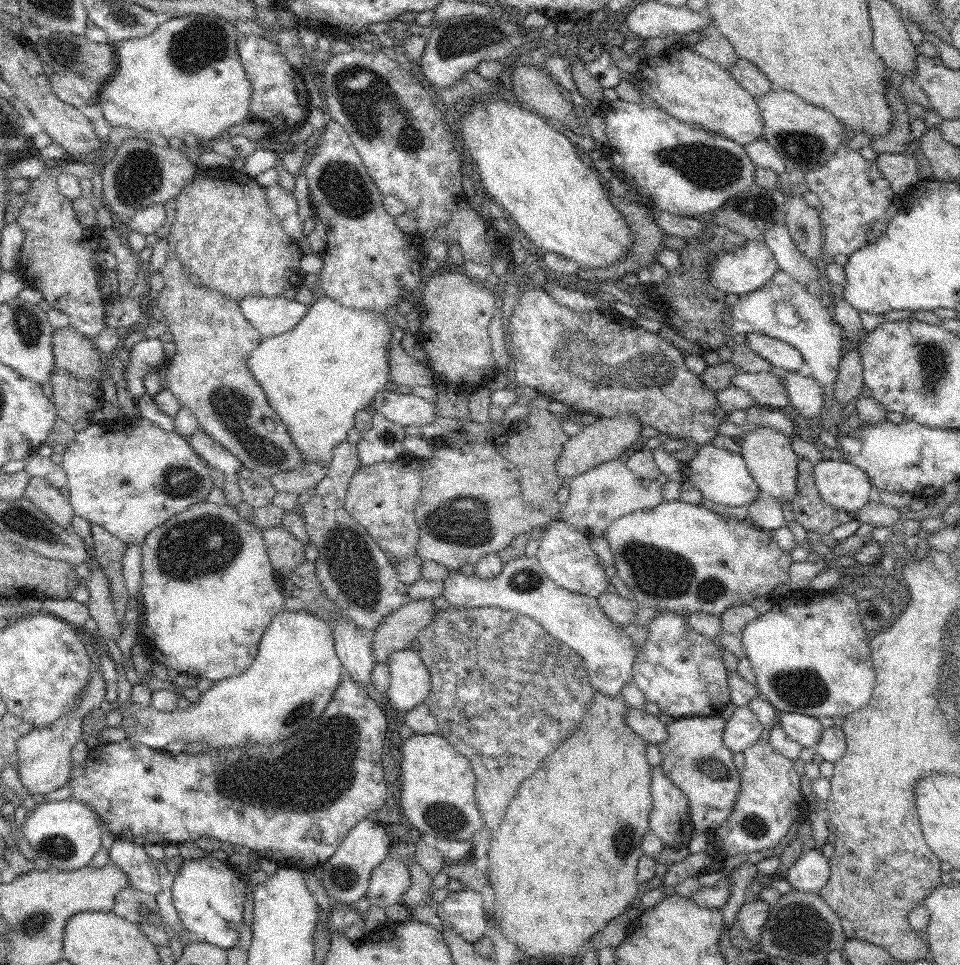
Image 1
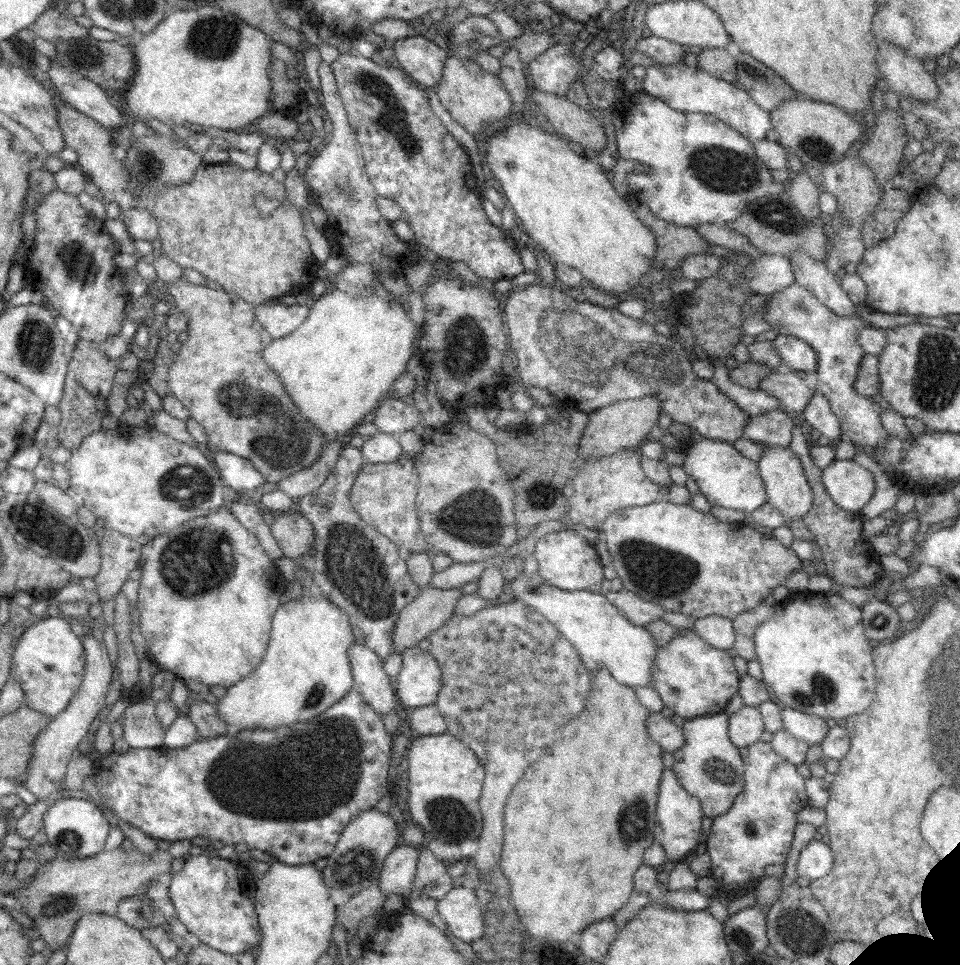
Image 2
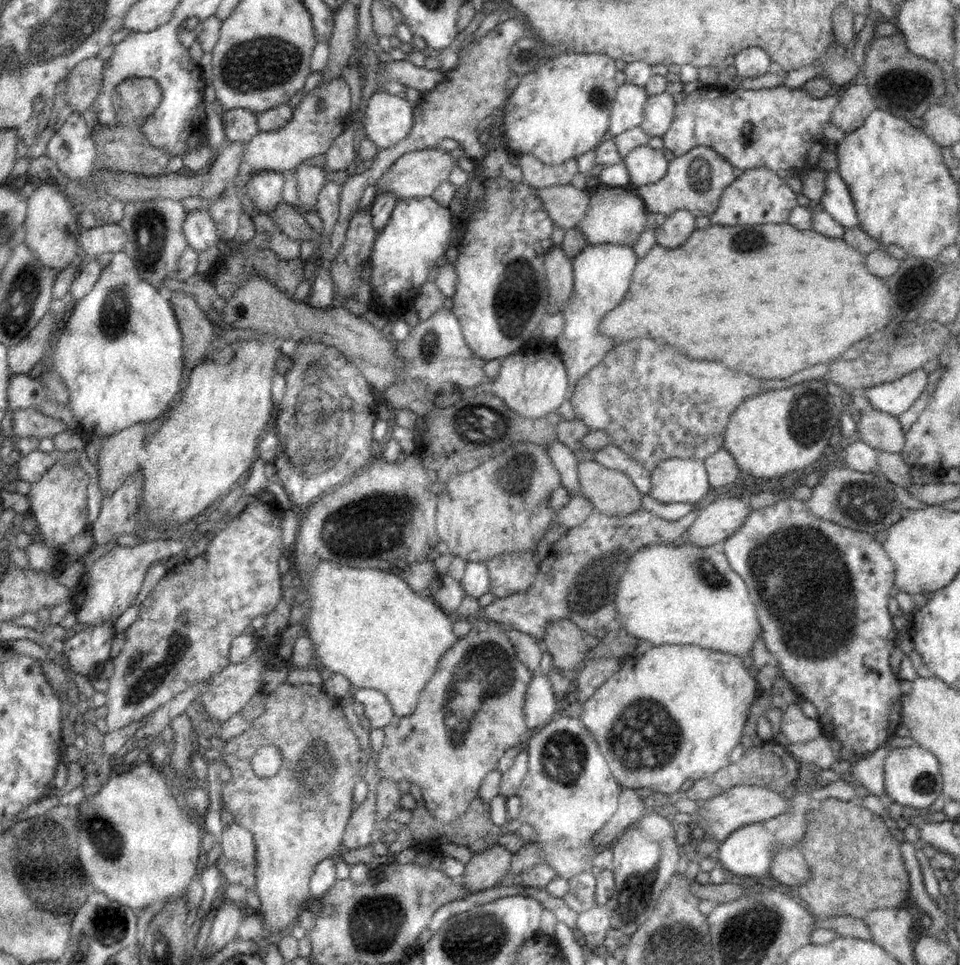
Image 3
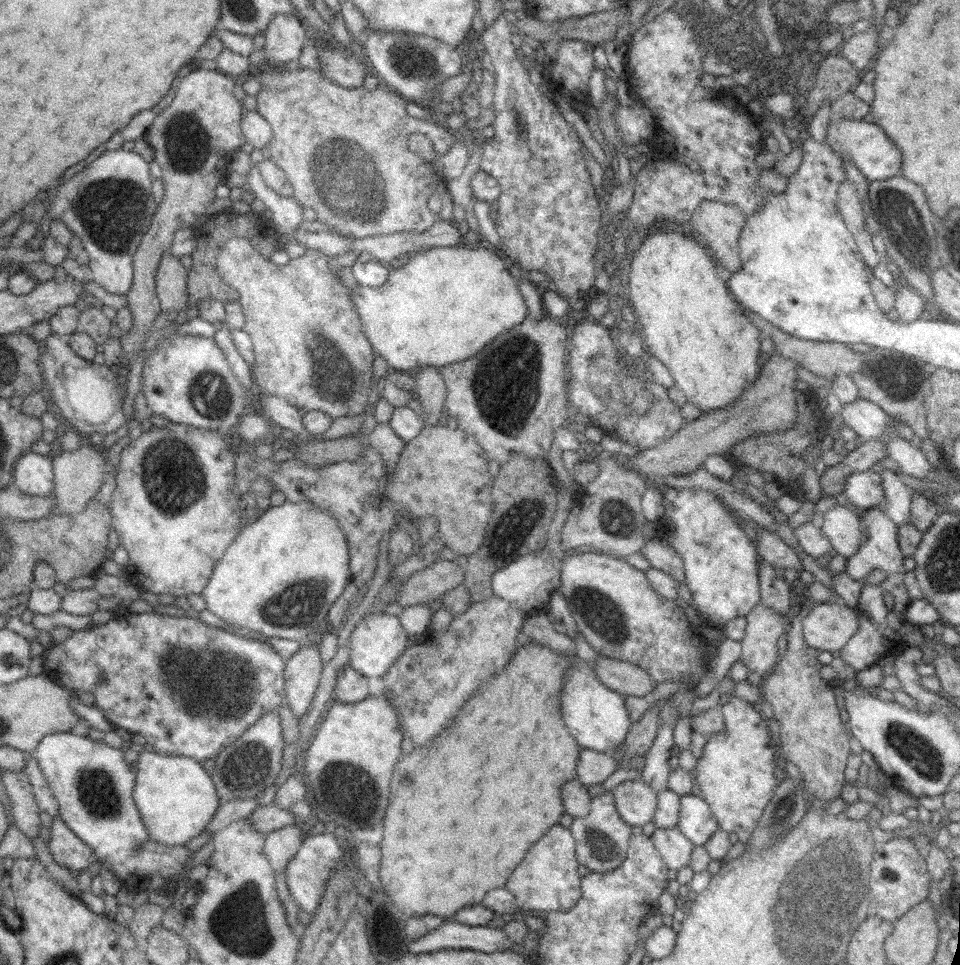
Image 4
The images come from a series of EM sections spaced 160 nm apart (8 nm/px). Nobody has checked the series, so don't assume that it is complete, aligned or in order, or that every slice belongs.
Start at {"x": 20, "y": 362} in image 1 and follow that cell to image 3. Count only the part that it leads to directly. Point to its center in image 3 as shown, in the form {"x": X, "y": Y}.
{"x": 470, "y": 952}

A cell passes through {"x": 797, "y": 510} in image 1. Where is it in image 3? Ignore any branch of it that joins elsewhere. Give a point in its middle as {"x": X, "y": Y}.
{"x": 476, "y": 88}

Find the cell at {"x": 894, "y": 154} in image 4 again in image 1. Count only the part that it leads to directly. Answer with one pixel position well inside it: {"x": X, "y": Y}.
{"x": 652, "y": 19}

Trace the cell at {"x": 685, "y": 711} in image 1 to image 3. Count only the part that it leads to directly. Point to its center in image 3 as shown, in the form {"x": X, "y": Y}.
{"x": 616, "y": 214}

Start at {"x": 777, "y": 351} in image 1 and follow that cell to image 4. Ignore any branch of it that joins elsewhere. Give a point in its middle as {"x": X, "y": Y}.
{"x": 865, "y": 491}

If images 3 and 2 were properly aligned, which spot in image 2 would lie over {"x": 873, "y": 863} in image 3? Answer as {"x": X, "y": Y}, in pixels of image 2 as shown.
{"x": 11, "y": 764}

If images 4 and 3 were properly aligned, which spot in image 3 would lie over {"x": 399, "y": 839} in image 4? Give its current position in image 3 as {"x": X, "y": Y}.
{"x": 815, "y": 337}

